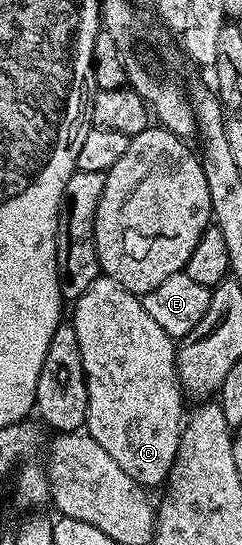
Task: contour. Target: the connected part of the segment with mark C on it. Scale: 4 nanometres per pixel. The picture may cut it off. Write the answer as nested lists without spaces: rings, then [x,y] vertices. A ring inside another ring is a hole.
[[[99,276],[76,299],[73,306],[74,319],[72,319],[72,325],[76,332],[76,340],[80,343],[80,360],[84,364],[84,376],[86,377],[86,387],[88,388],[85,433],[89,434],[92,440],[96,440],[97,444],[100,444],[112,456],[112,459],[120,464],[120,468],[131,477],[132,481],[138,483],[143,488],[158,486],[161,482],[163,485],[169,479],[170,469],[174,467],[174,461],[178,456],[178,445],[182,439],[182,427],[184,425],[184,410],[182,414],[184,391],[181,382],[178,380],[178,365],[174,359],[176,353],[175,339],[170,338],[168,332],[164,332],[164,328],[160,328],[160,324],[156,324],[156,320],[152,320],[152,316],[148,316],[148,312],[144,312],[139,295],[128,292],[128,288],[124,288],[124,284],[116,284],[116,280],[105,276]]]

